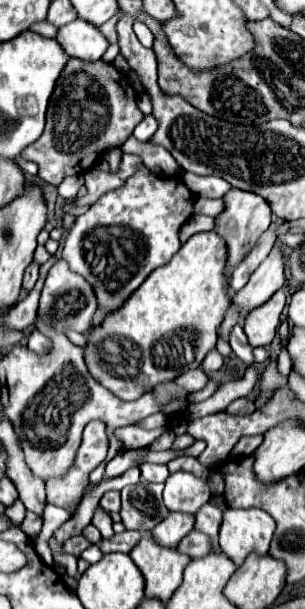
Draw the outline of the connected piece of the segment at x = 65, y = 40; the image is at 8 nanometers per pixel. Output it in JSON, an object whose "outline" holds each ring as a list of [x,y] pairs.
{"outline":[[[76,19],[60,27],[56,39],[70,57],[84,61],[98,61],[108,49],[108,39],[102,35],[102,31],[84,19]]]}

